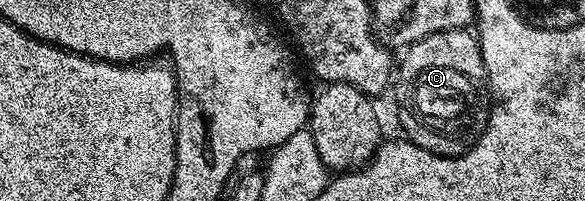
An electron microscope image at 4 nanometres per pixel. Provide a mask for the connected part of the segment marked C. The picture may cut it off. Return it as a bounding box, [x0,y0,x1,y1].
[393,29,491,157]

